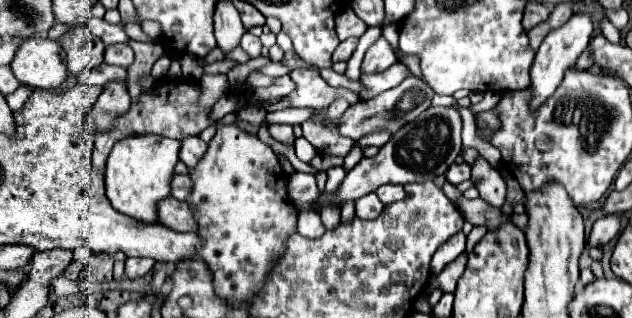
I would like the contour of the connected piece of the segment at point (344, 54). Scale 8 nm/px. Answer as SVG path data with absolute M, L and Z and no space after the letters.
M347 38L345 42L341 42L341 44L335 48L333 60L335 60L335 62L337 62L337 60L349 60L351 54L353 54L353 50L355 50L355 46L357 46L357 38Z

